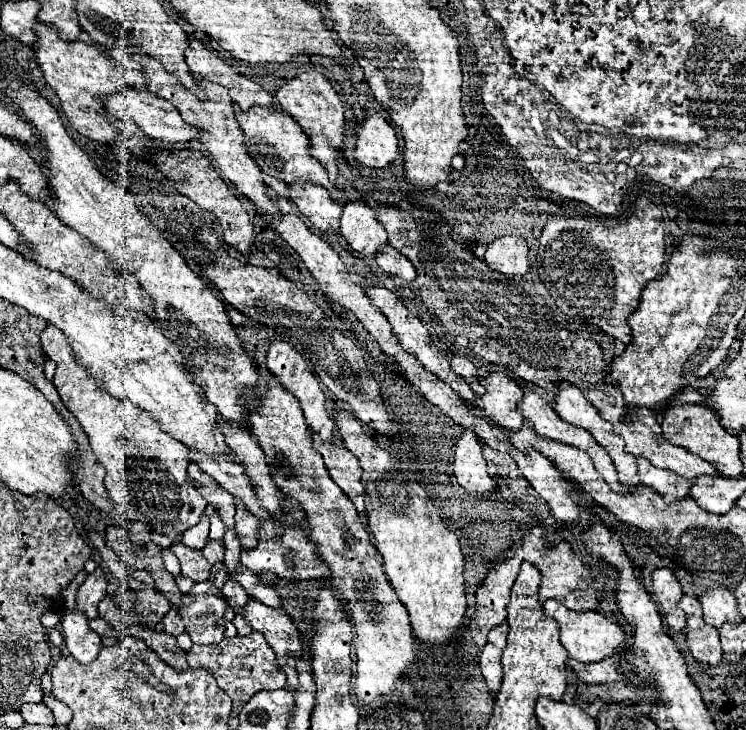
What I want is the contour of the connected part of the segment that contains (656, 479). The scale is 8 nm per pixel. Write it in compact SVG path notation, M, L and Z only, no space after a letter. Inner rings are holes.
M638 458L638 476L640 476L640 482L648 488L652 488L654 492L662 494L664 500L670 504L678 498L684 498L688 496L690 492L690 486L692 482L686 480L686 478L680 478L676 476L674 472L668 472L668 470L660 470L656 468L652 462L644 460L644 458Z

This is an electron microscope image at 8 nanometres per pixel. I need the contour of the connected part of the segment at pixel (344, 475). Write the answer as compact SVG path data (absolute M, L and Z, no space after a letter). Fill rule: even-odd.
M312 434L316 450L322 454L324 464L328 468L330 478L344 490L344 494L354 502L358 514L366 514L364 508L364 486L362 486L362 468L356 460L356 456L342 444L342 442L330 442L324 444L318 440L316 434Z

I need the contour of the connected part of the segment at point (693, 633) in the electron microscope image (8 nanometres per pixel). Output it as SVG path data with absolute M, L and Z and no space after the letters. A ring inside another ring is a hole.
M682 596L680 608L686 612L688 624L686 624L686 642L690 654L704 664L716 666L722 660L722 648L720 648L720 638L718 630L708 626L702 620L702 608L698 598L694 596Z

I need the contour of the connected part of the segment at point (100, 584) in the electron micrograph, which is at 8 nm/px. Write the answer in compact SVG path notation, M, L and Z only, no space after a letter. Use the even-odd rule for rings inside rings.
M96 568L92 574L86 576L84 584L78 590L78 610L82 610L88 618L98 618L98 602L106 596L108 580L102 568Z

